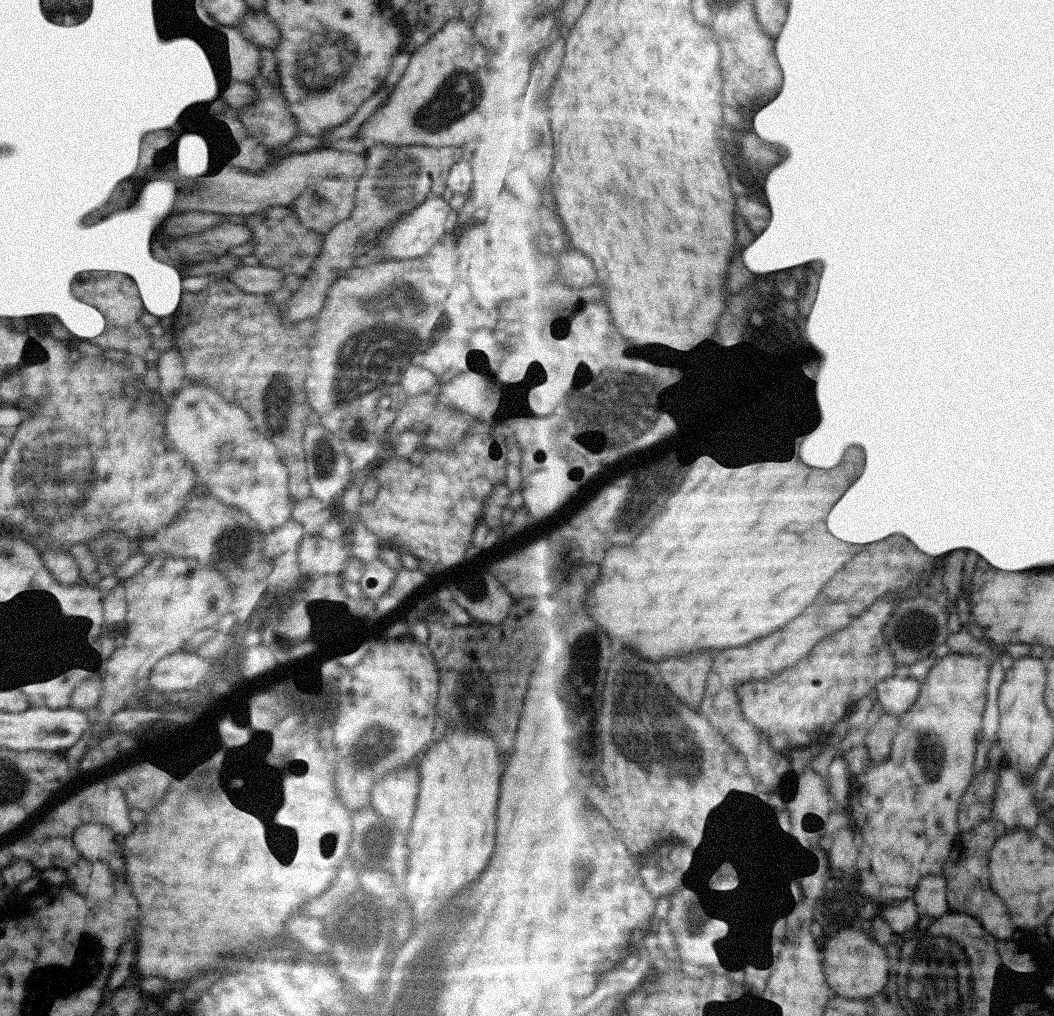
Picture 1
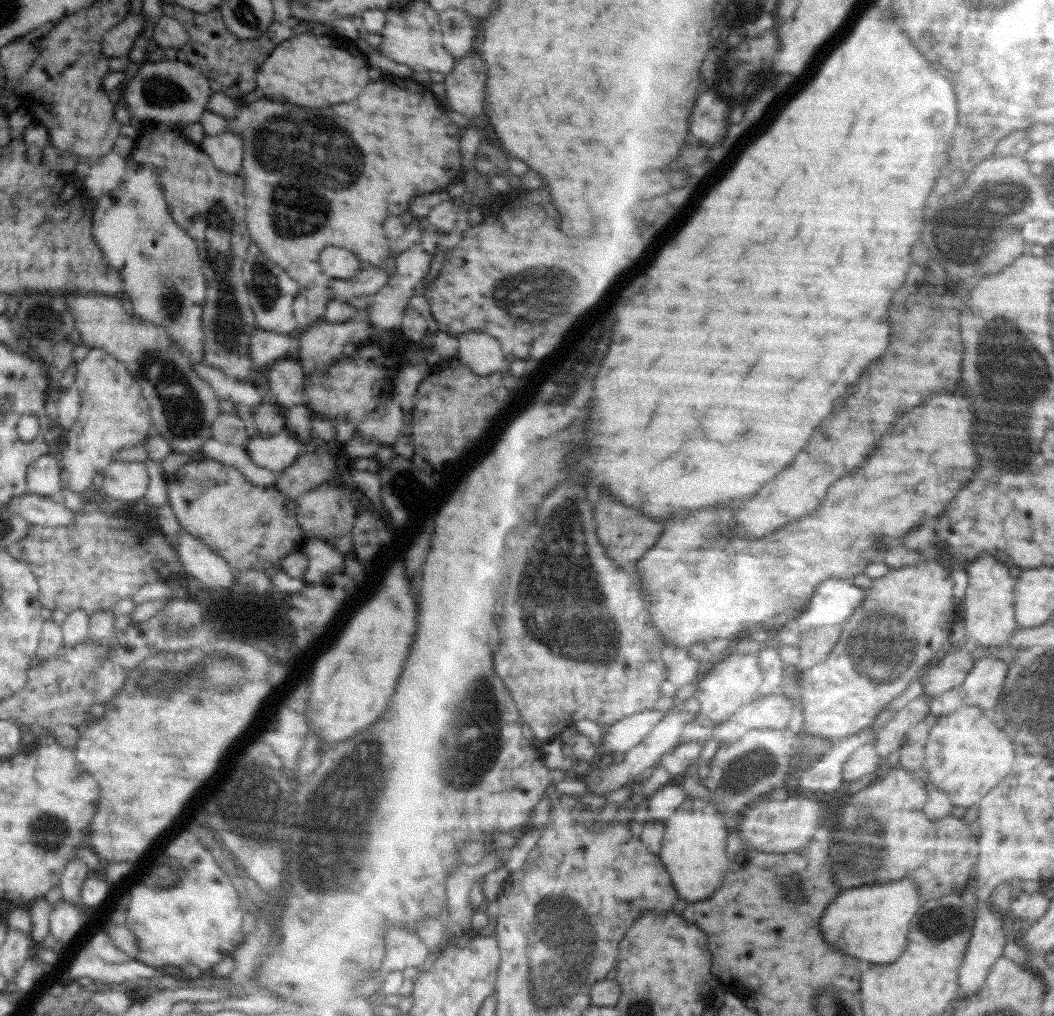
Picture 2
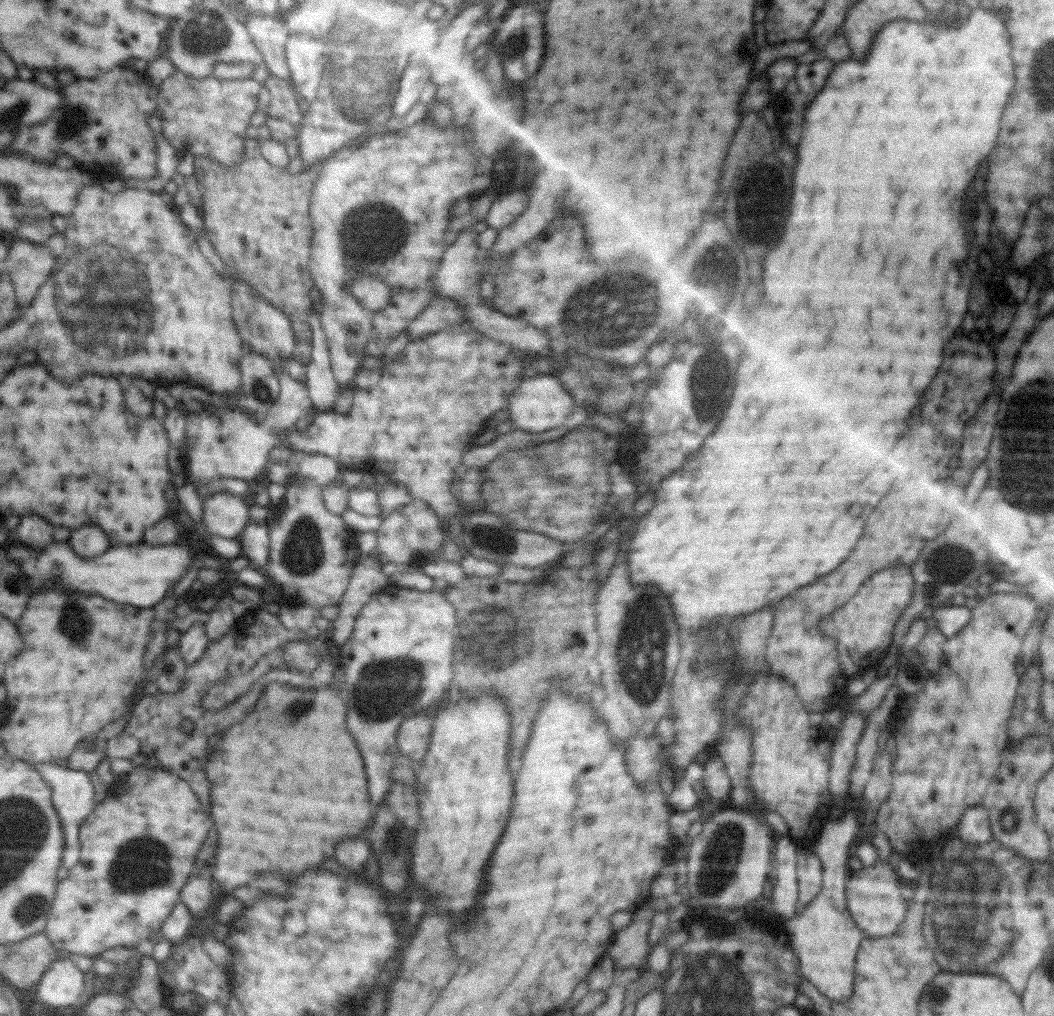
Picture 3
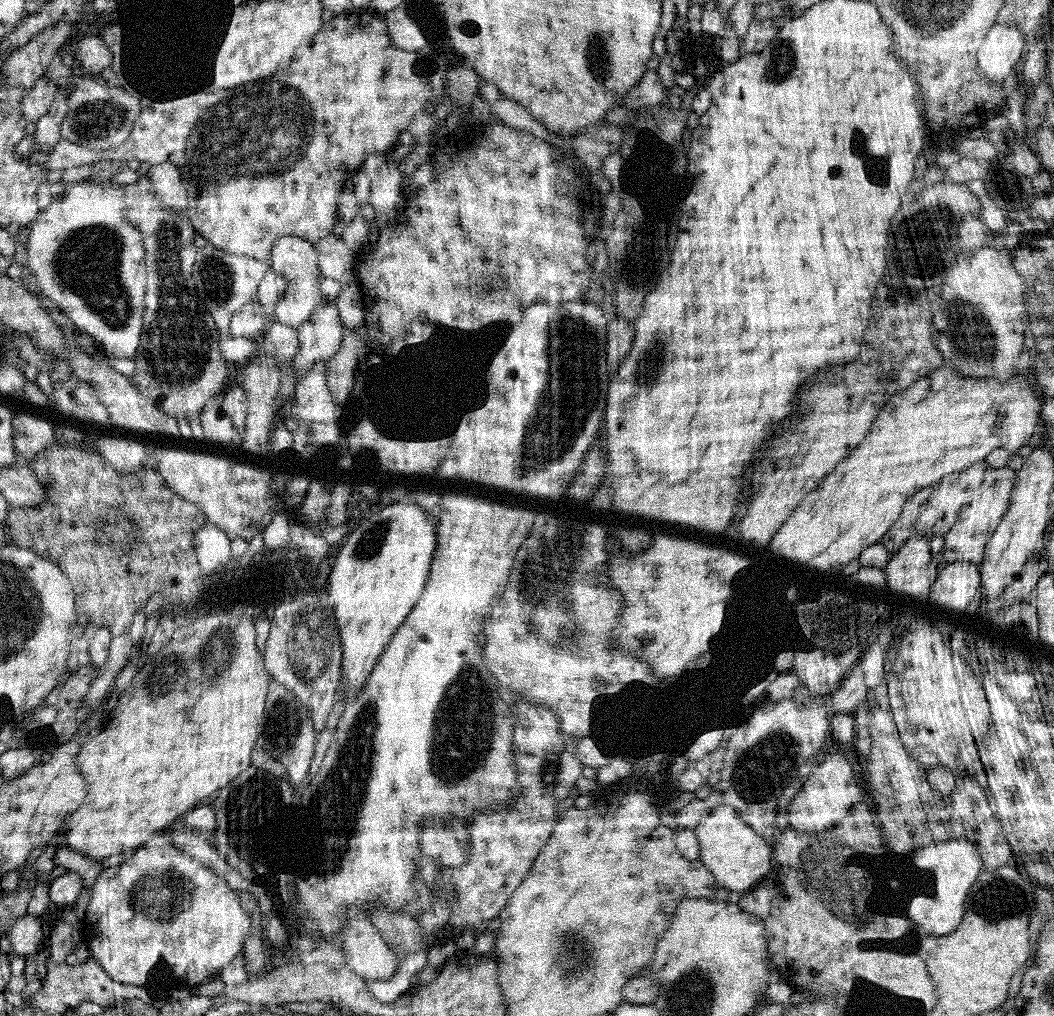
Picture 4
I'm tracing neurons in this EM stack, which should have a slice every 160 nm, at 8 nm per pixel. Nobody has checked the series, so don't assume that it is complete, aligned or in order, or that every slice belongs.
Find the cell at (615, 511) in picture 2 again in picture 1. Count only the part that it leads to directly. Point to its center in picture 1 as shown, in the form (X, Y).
(686, 678)

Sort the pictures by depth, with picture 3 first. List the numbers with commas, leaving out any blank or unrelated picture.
3, 1, 2, 4

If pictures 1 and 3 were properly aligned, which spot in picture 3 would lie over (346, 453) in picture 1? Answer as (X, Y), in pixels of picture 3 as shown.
(341, 347)

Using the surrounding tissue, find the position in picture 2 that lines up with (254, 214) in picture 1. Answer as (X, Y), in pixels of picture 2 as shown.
(199, 19)

